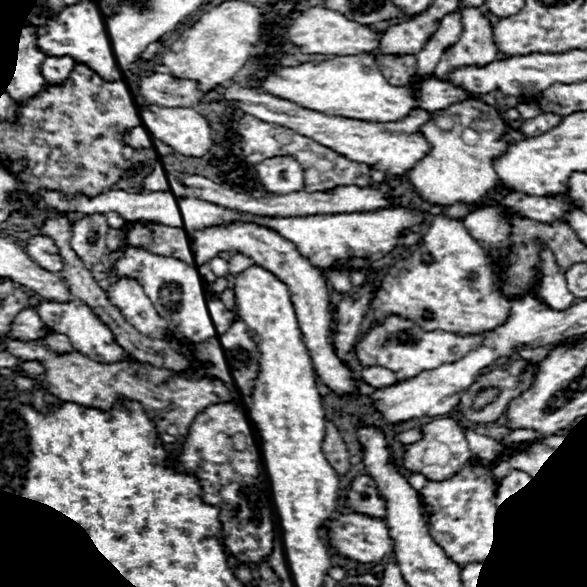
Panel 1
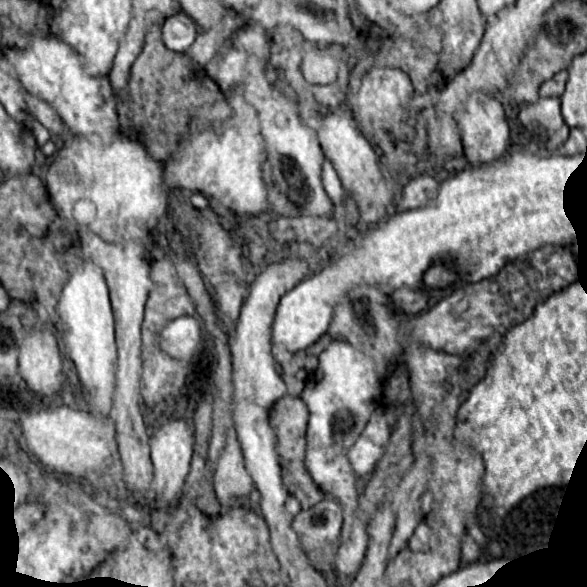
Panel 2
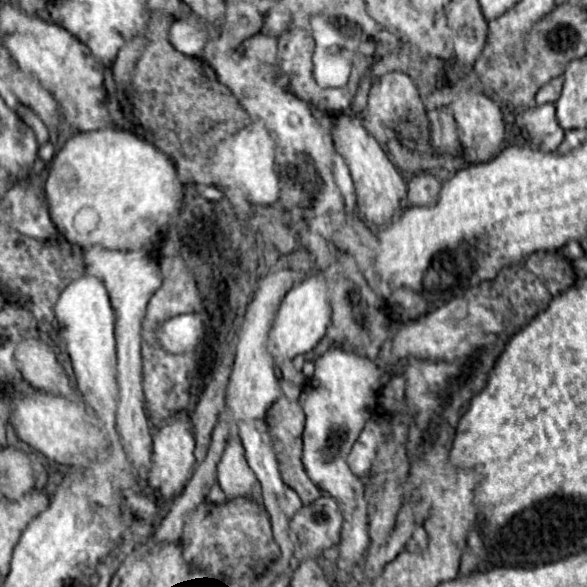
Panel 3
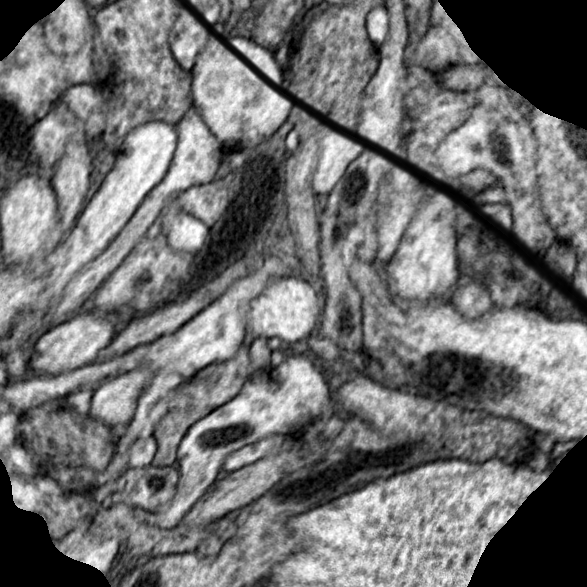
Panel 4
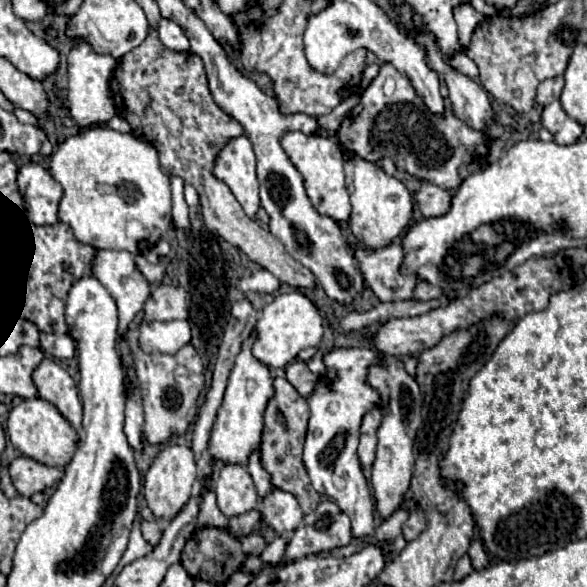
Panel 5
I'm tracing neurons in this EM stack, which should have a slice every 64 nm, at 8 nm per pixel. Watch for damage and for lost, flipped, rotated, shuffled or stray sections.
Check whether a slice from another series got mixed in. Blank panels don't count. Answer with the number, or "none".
none

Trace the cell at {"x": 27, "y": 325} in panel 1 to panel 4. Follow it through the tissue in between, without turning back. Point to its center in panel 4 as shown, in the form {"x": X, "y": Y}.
{"x": 209, "y": 548}

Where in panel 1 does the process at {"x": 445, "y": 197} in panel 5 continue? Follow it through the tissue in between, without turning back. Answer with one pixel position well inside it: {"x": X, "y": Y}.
{"x": 335, "y": 455}

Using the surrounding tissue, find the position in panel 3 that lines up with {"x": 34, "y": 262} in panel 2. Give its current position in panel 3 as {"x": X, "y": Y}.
{"x": 31, "y": 271}

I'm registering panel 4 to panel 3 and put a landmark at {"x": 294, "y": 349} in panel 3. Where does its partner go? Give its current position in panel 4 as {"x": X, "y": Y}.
{"x": 275, "y": 329}

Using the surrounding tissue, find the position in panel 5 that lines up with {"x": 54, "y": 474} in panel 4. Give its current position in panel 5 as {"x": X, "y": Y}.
{"x": 232, "y": 586}

